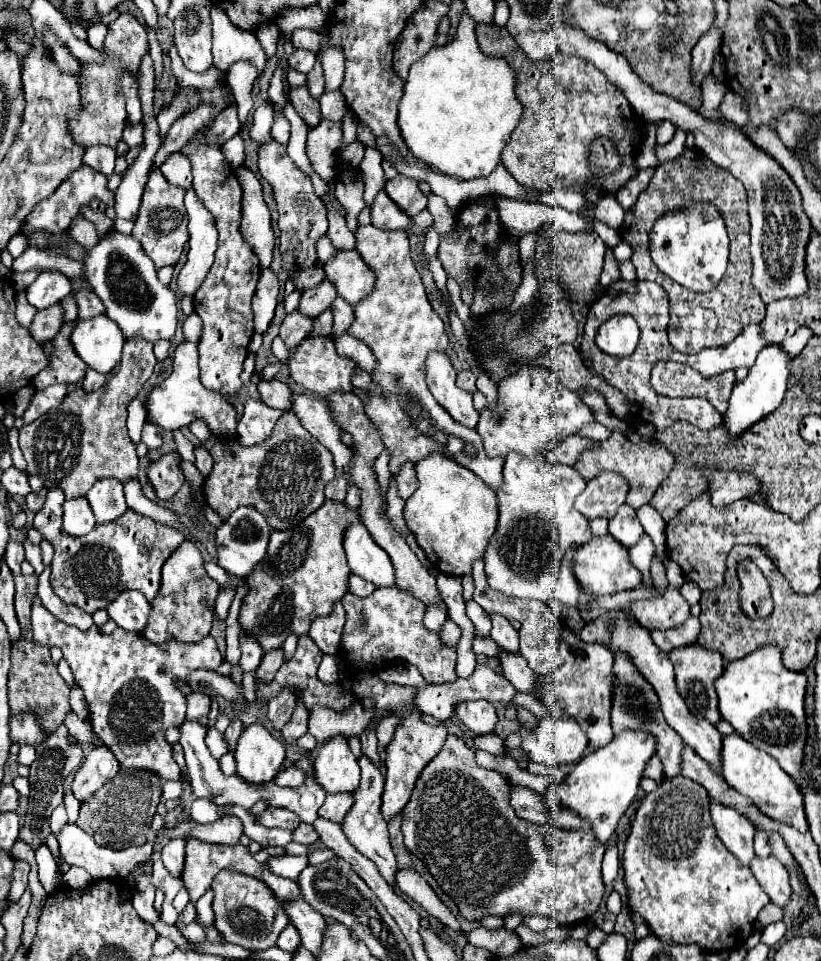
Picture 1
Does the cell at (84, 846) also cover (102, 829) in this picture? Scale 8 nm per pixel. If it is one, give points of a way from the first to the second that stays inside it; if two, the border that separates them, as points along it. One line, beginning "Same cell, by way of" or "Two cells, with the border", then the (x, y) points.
Two cells, with the border (76, 823), (87, 834), (90, 834), (92, 839), (97, 841), (97, 844), (114, 849), (125, 849), (131, 846), (143, 845), (148, 842), (150, 837)

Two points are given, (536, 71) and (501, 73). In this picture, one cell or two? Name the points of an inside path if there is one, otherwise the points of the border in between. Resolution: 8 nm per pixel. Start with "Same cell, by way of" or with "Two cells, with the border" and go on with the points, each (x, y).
Two cells, with the border (476, 25), (475, 32), (482, 51), (491, 56), (506, 58), (507, 62), (518, 74), (515, 92), (523, 103), (524, 112), (522, 120), (516, 127)

